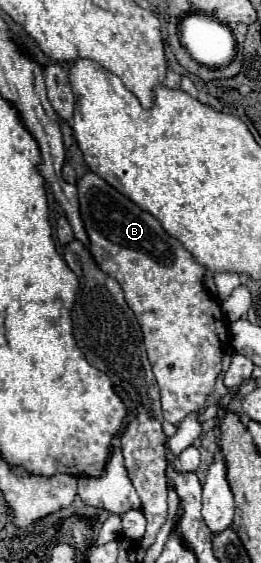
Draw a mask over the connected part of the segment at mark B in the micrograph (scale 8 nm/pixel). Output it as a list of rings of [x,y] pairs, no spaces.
[[[86,173],[76,187],[92,257],[106,275],[122,285],[126,303],[144,333],[148,361],[160,387],[164,419],[180,423],[206,403],[222,371],[220,361],[228,345],[224,313],[202,283],[206,269],[148,211],[118,193],[96,173]]]

